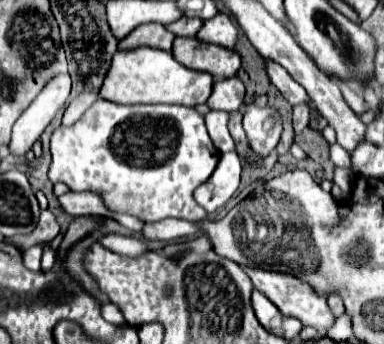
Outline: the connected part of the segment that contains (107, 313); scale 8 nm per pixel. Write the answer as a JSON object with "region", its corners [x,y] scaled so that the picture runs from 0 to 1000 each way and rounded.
{"region":[[[276,881],[276,887],[266,892],[266,922],[271,922],[281,939],[292,939],[292,945],[328,945],[328,939],[323,939],[323,922],[318,922],[313,904],[297,892],[297,881]]]}

